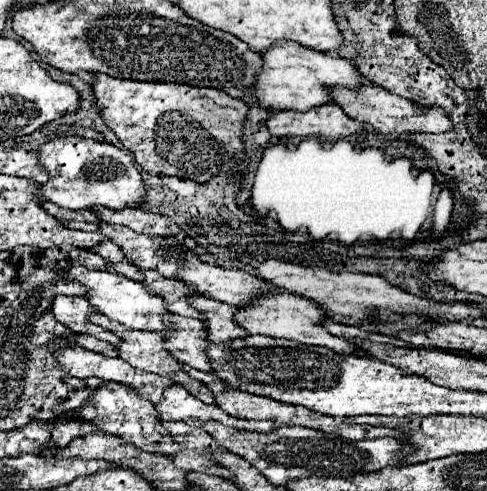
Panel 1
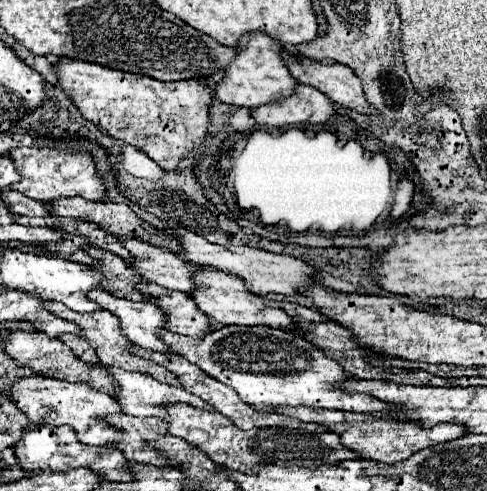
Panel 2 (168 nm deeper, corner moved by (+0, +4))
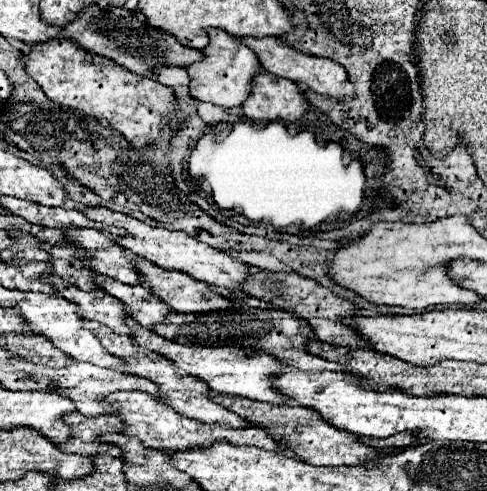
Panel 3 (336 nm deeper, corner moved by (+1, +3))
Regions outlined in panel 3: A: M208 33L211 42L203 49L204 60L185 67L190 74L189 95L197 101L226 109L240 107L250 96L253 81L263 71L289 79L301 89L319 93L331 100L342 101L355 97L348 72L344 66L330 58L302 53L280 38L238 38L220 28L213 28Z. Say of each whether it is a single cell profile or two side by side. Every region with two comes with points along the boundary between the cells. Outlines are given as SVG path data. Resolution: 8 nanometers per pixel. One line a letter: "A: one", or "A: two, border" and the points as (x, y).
A: two, border (239, 40), (256, 55), (263, 70)

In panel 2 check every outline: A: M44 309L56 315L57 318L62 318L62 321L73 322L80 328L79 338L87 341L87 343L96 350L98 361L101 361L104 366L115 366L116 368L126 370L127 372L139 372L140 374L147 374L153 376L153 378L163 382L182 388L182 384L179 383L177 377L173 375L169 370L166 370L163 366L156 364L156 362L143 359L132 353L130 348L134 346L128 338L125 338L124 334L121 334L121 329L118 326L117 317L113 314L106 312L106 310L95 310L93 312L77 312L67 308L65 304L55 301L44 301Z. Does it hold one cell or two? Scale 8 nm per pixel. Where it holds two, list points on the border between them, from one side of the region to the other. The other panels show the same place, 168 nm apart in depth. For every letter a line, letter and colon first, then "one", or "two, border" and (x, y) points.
A: one

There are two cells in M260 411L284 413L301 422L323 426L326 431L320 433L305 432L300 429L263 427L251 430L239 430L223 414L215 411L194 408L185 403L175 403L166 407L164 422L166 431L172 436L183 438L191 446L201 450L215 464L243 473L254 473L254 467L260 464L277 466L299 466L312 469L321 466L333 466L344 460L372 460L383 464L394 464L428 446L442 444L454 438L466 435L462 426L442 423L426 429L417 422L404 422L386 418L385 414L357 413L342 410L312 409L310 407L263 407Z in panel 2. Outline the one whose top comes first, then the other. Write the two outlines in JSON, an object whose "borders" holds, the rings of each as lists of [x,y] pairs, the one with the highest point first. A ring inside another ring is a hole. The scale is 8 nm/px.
{"borders":[[[[175,403],[175,405],[166,407],[166,415],[163,420],[166,424],[166,431],[169,434],[183,438],[185,442],[188,442],[191,446],[195,446],[195,448],[205,453],[215,464],[221,465],[224,468],[230,468],[231,470],[248,473],[249,475],[254,473],[254,467],[260,464],[274,464],[288,467],[299,466],[315,469],[321,466],[333,466],[339,464],[339,462],[344,462],[344,460],[359,459],[359,456],[355,452],[352,452],[352,450],[345,448],[341,444],[337,434],[329,431],[311,433],[300,429],[280,427],[263,427],[261,429],[254,427],[251,430],[243,431],[235,427],[229,419],[223,417],[223,414],[194,408],[194,406],[189,406],[185,403]]],[[[263,407],[260,411],[270,413],[284,413],[292,418],[297,418],[301,422],[312,423],[323,426],[326,431],[337,434],[341,444],[355,452],[362,460],[372,460],[383,464],[394,464],[413,454],[420,452],[428,446],[442,444],[454,438],[466,435],[466,430],[462,426],[442,423],[434,428],[426,429],[419,426],[417,422],[404,422],[396,419],[386,418],[385,414],[378,413],[357,413],[342,410],[312,409],[310,407]]]]}

